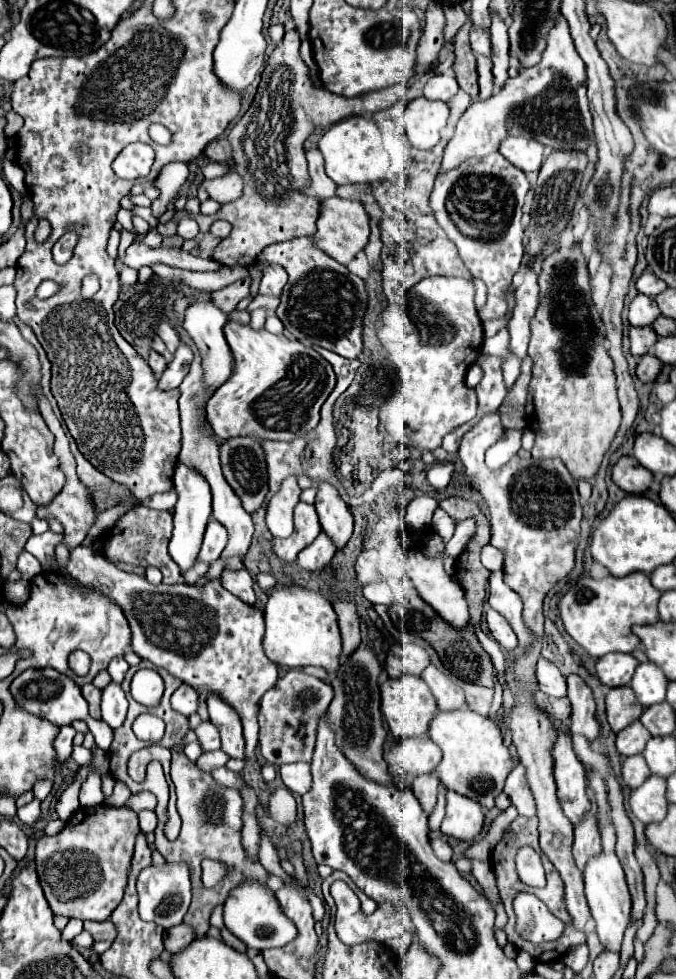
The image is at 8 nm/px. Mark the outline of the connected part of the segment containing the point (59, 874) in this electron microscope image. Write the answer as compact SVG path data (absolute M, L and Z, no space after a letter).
M98 804L92 808L78 808L66 822L62 832L54 836L42 836L36 844L36 874L44 890L44 896L50 904L50 910L66 918L108 920L124 896L138 832L138 816L130 808L112 808L106 804Z

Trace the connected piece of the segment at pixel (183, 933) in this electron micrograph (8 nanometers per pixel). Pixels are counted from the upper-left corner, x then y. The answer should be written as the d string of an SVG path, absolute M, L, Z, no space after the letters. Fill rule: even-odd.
M184 924L172 926L170 930L164 932L164 948L172 956L178 954L178 952L182 952L192 940L194 940L194 930L190 930L190 926L184 926Z

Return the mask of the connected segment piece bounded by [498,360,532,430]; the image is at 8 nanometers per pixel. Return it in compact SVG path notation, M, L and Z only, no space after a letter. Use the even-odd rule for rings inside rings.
M524 360L522 362L522 374L516 380L516 384L512 386L512 390L508 392L508 396L504 398L502 406L498 408L500 418L502 418L502 426L506 430L510 428L524 428L526 426L526 412L524 412L524 404L526 404L526 394L528 394L528 382L530 382L530 370L532 370L532 360Z

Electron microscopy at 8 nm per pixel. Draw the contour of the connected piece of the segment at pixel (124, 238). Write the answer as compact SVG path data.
M122 228L121 240L118 249L118 256L116 261L118 263L122 263L124 258L124 254L126 252L126 248L132 244L136 240L136 234L134 232L130 232L130 230L126 230L126 228Z

